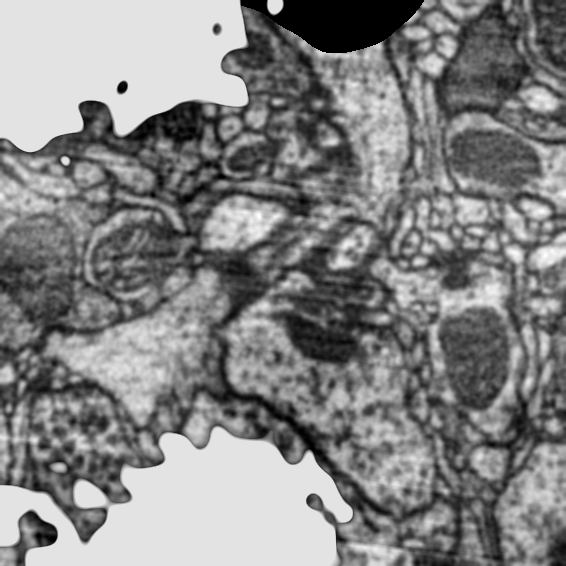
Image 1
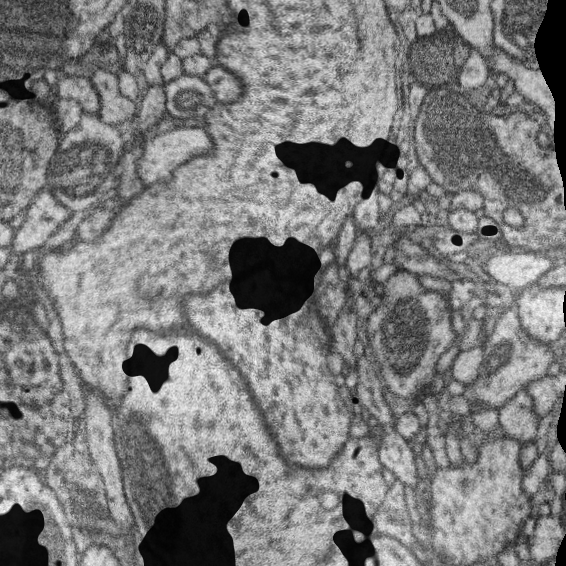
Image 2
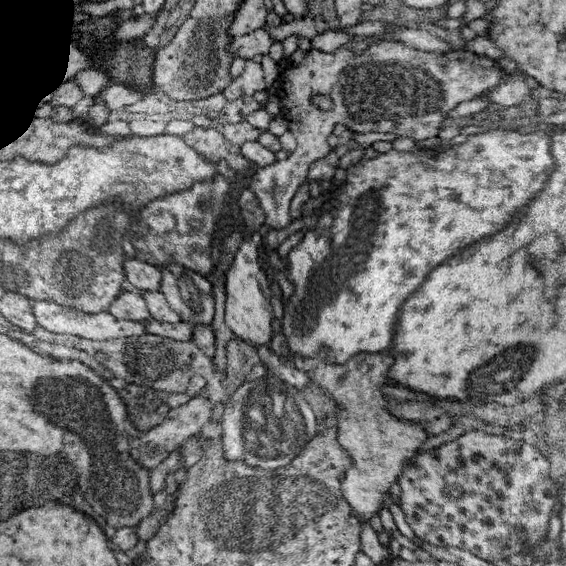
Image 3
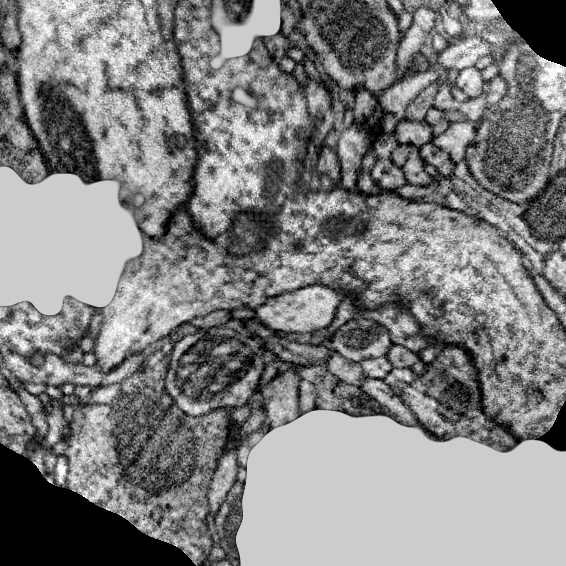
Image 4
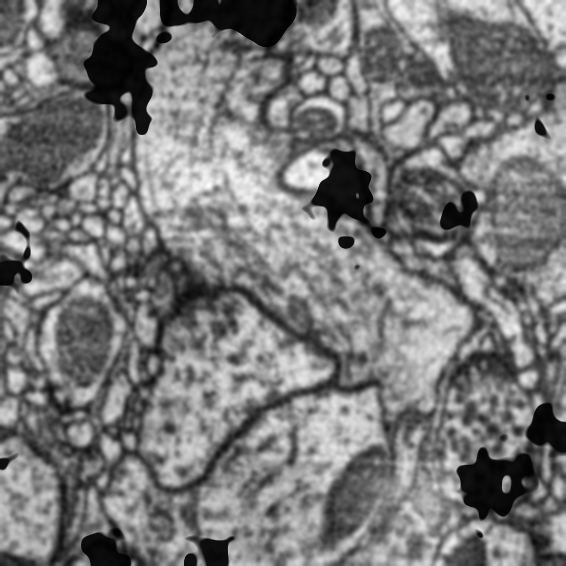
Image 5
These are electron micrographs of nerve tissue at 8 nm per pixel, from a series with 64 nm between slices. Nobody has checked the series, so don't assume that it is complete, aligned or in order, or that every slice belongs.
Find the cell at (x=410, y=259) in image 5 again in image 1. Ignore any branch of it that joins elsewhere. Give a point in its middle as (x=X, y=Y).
(x=181, y=278)

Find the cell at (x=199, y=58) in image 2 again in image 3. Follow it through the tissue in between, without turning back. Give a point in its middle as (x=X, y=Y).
(x=144, y=275)

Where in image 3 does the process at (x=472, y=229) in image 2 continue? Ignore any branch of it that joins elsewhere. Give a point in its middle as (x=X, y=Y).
(x=257, y=42)

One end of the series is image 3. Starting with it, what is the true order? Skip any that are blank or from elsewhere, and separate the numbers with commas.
3, 1, 4, 5, 2

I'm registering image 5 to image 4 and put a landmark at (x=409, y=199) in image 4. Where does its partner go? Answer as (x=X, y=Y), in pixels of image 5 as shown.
(x=140, y=184)

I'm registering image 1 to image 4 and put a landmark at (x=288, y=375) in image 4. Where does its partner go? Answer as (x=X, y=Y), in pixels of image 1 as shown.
(x=168, y=190)

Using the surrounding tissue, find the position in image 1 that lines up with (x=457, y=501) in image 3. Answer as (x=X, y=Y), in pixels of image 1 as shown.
(x=73, y=450)

